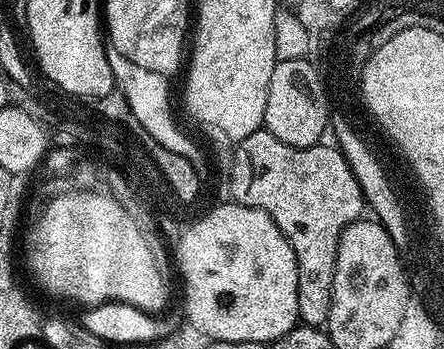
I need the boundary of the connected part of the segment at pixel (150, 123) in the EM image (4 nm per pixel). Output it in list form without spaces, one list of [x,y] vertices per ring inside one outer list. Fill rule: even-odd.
[[[107,46],[106,56],[108,57],[109,68],[112,69],[115,86],[124,96],[140,125],[164,149],[168,149],[181,157],[186,157],[200,178],[205,178],[208,167],[203,153],[186,134],[180,131],[174,121],[170,107],[170,97],[168,95],[169,80],[167,76],[154,73],[151,70],[141,68],[140,65],[133,64],[128,57],[124,57],[122,53],[111,46]]]

